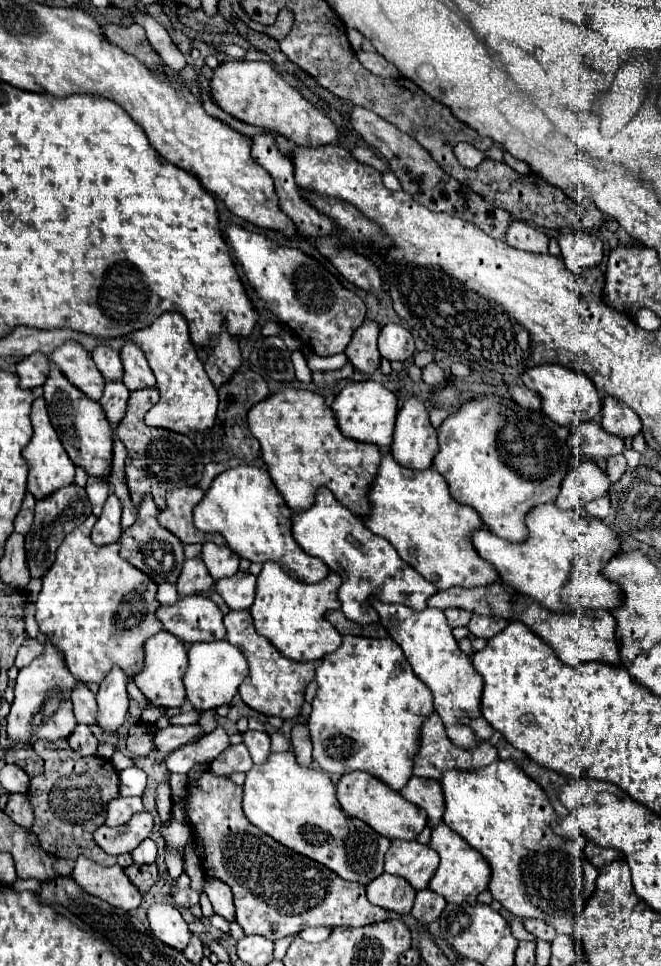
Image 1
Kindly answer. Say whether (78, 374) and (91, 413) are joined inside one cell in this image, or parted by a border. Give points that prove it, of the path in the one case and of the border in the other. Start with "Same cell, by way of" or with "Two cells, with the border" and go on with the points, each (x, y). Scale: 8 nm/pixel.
Two cells, with the border (50, 360), (57, 364), (57, 367), (64, 373), (64, 376), (67, 376), (75, 387), (83, 391), (87, 397), (99, 402)

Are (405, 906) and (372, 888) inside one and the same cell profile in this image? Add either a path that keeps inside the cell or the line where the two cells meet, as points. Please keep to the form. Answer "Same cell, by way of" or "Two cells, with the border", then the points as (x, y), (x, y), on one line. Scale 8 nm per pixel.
Same cell, by way of (374, 894)

